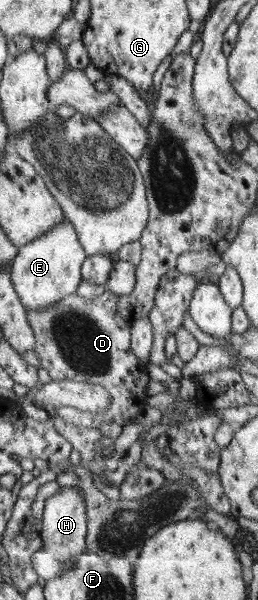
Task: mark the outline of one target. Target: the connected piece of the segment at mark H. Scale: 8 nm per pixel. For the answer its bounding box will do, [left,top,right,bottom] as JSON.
[33,487,88,581]

